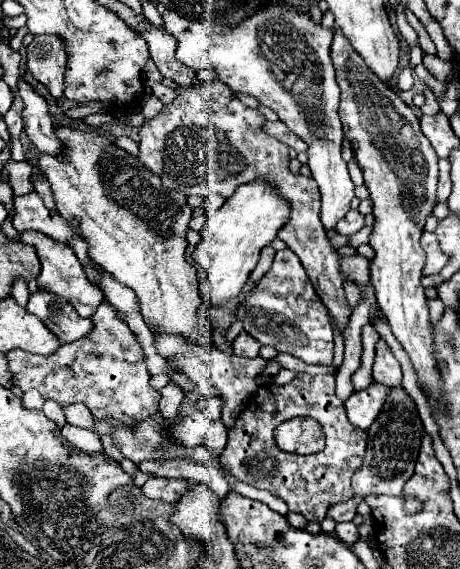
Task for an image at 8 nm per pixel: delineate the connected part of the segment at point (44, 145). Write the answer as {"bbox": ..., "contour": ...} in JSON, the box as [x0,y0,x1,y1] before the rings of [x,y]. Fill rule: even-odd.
{"bbox":[19,78,61,154],"contour":[[[19,78],[19,96],[25,104],[21,116],[25,124],[25,134],[35,144],[39,152],[45,154],[57,154],[61,150],[59,140],[55,140],[53,134],[53,122],[49,116],[47,100],[35,92],[31,84],[27,84],[23,78]]]}

